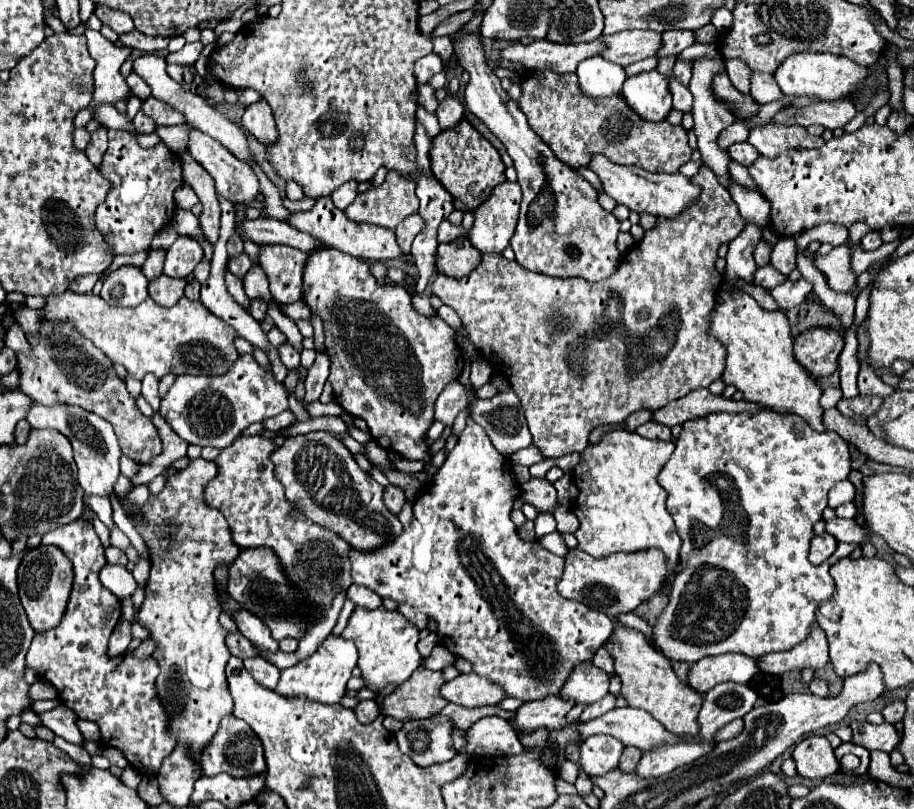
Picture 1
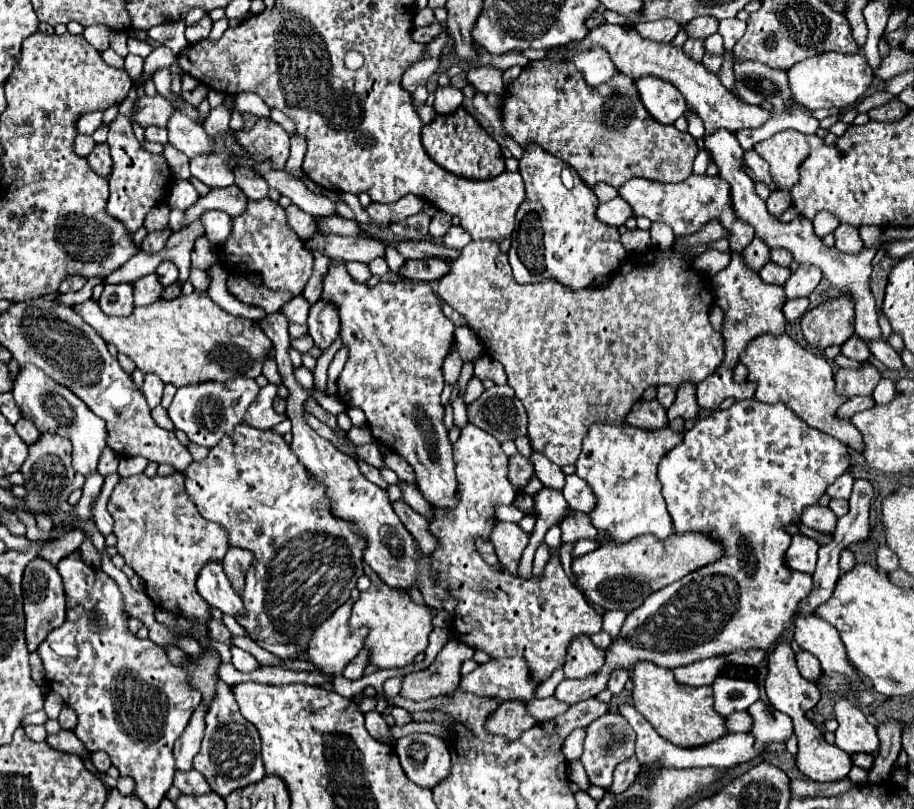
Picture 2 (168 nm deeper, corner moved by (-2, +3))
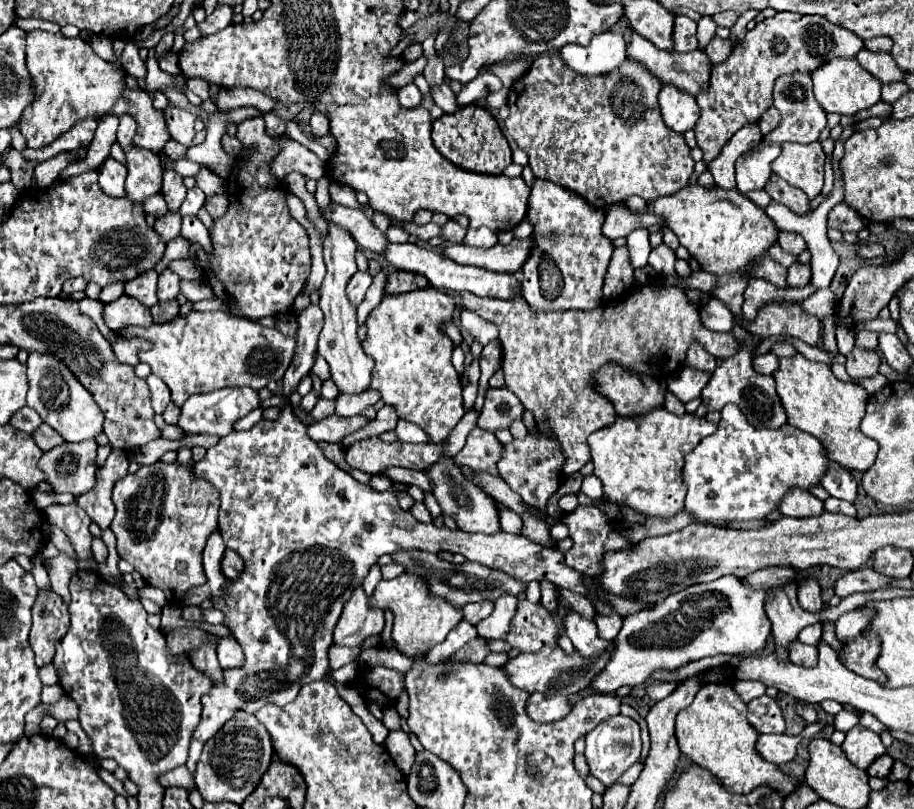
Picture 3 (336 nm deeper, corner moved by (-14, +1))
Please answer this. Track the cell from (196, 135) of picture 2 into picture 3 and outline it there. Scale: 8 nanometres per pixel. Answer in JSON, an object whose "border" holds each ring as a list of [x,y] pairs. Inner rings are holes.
{"border":[[[168,104],[164,108],[164,120],[166,120],[166,128],[170,132],[170,138],[184,144],[184,146],[190,146],[190,142],[194,138],[196,116],[184,108]]]}

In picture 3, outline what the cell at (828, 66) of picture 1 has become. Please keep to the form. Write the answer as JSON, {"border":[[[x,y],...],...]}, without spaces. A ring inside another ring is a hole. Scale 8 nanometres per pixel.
{"border":[[[838,58],[832,62],[822,64],[818,70],[812,72],[814,80],[814,94],[820,106],[826,112],[836,112],[836,114],[856,114],[860,110],[866,110],[880,102],[880,88],[882,84],[868,72],[864,70],[856,58]]]}

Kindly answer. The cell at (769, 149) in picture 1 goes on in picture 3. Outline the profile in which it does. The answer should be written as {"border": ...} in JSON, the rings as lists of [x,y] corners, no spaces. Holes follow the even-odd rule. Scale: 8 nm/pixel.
{"border":[[[820,142],[812,144],[782,144],[782,154],[772,162],[772,172],[782,180],[800,188],[814,198],[824,186],[824,162],[826,154]]]}

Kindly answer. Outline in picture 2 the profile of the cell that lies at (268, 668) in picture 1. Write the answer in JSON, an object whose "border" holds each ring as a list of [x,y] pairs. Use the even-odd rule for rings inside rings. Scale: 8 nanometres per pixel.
{"border":[[[232,648],[232,664],[240,672],[254,672],[254,670],[260,668],[258,660],[252,654],[248,654],[248,652],[240,650],[240,648]]]}

